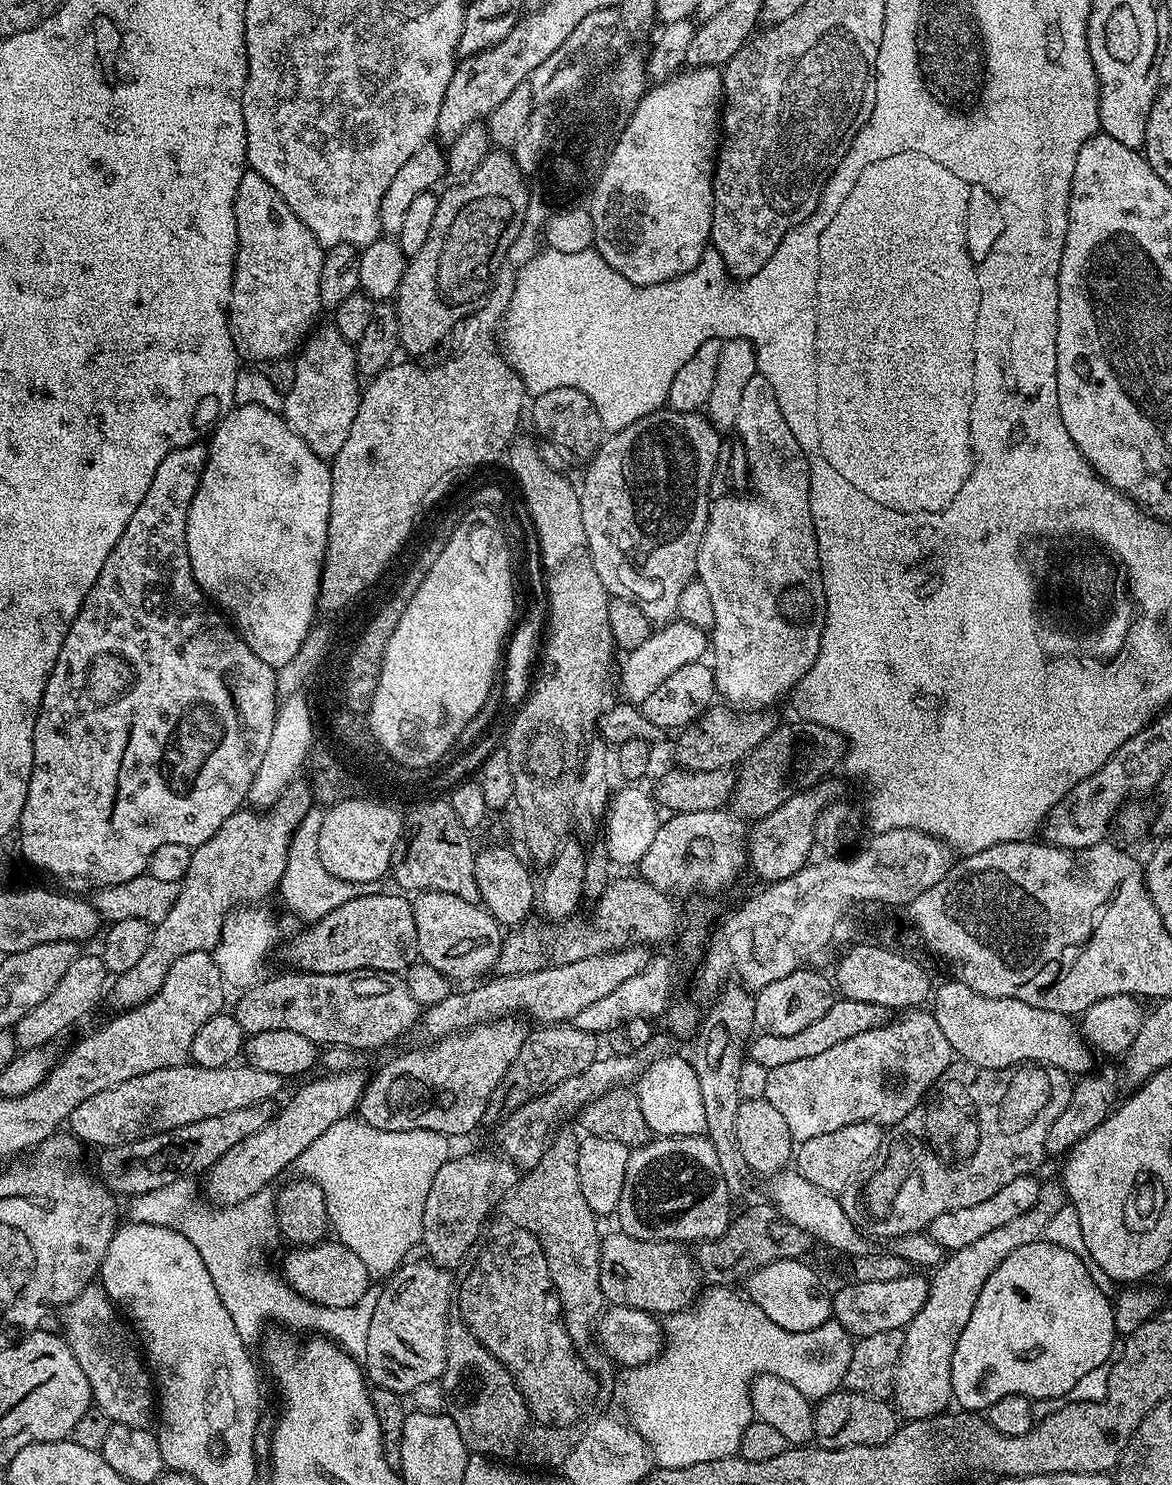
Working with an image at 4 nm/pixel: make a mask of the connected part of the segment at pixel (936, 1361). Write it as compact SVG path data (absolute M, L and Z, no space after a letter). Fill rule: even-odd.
M1041 1183L1038 1202L1026 1210L1026 1214L1006 1222L1006 1226L998 1226L998 1230L990 1230L990 1234L970 1242L970 1246L955 1249L931 1273L926 1306L922 1306L908 1327L903 1329L904 1345L900 1365L896 1367L896 1377L892 1383L891 1399L897 1413L905 1421L925 1420L941 1415L953 1403L954 1346L958 1346L958 1338L962 1338L962 1330L966 1330L966 1322L970 1322L970 1314L974 1314L974 1305L978 1302L978 1294L982 1294L986 1278L990 1278L990 1274L994 1274L994 1270L998 1270L998 1266L1002 1266L1002 1262L1006 1262L1014 1250L1044 1239L1046 1226L1054 1214L1062 1210L1065 1202L1063 1183Z

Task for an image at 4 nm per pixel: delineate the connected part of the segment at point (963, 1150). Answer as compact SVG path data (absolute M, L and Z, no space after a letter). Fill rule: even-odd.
M953 1062L936 1079L935 1088L924 1097L922 1103L914 1110L910 1110L910 1114L906 1114L906 1118L902 1118L885 1131L882 1146L876 1157L872 1159L867 1175L859 1182L849 1184L843 1192L839 1193L838 1199L842 1210L846 1210L846 1218L850 1218L850 1222L854 1222L854 1226L859 1228L865 1236L869 1238L885 1236L885 1241L891 1242L895 1236L924 1232L930 1226L930 1222L934 1222L934 1218L938 1218L938 1214L950 1214L950 1210L963 1210L964 1207L974 1206L977 1202L986 1202L986 1198L998 1194L998 1190L1002 1190L1002 1186L1014 1182L1014 1178L1033 1175L1037 1171L1035 1168L1040 1163L1045 1163L1046 1134L1050 1134L1050 1126L1054 1126L1058 1114L1062 1114L1062 1110L1066 1110L1072 1097L1073 1083L1073 1077L1069 1073L1049 1064L1011 1064L1009 1068L990 1070L967 1062Z

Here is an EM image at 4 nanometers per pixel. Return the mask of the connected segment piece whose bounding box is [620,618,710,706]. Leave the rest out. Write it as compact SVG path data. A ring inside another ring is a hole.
M679 618L657 627L651 636L638 646L638 650L627 653L623 657L624 665L620 668L620 692L625 701L629 704L640 705L650 698L650 693L674 670L679 670L681 666L699 664L709 655L710 638L705 629L690 626L686 621Z

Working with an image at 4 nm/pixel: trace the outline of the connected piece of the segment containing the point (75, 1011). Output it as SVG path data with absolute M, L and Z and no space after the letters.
M81 954L77 956L74 962L70 962L70 970L62 974L58 986L54 986L54 990L46 994L43 1002L38 1002L38 1006L34 1006L34 1010L30 1010L30 1014L26 1014L26 1018L22 1018L22 1022L16 1024L14 1035L17 1049L49 1047L55 1036L60 1036L67 1028L74 1027L103 996L105 999L109 984L110 973L99 955Z

